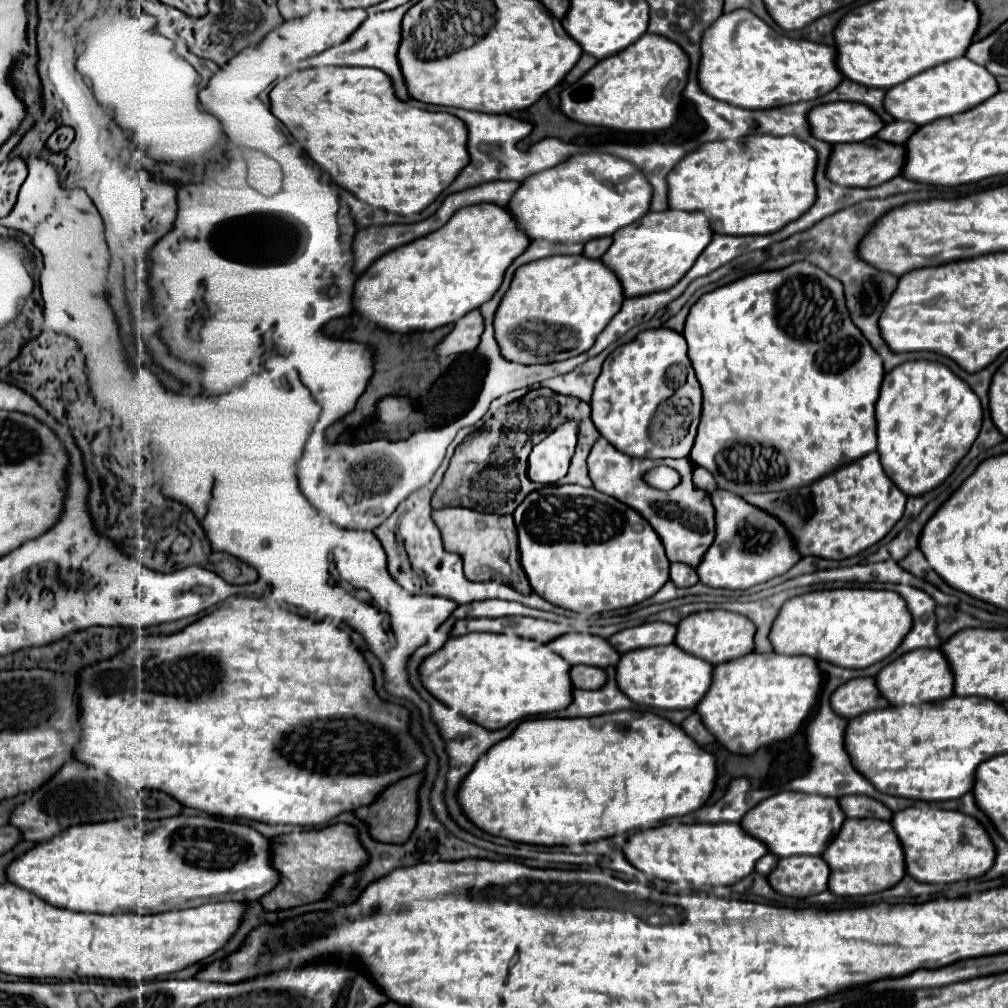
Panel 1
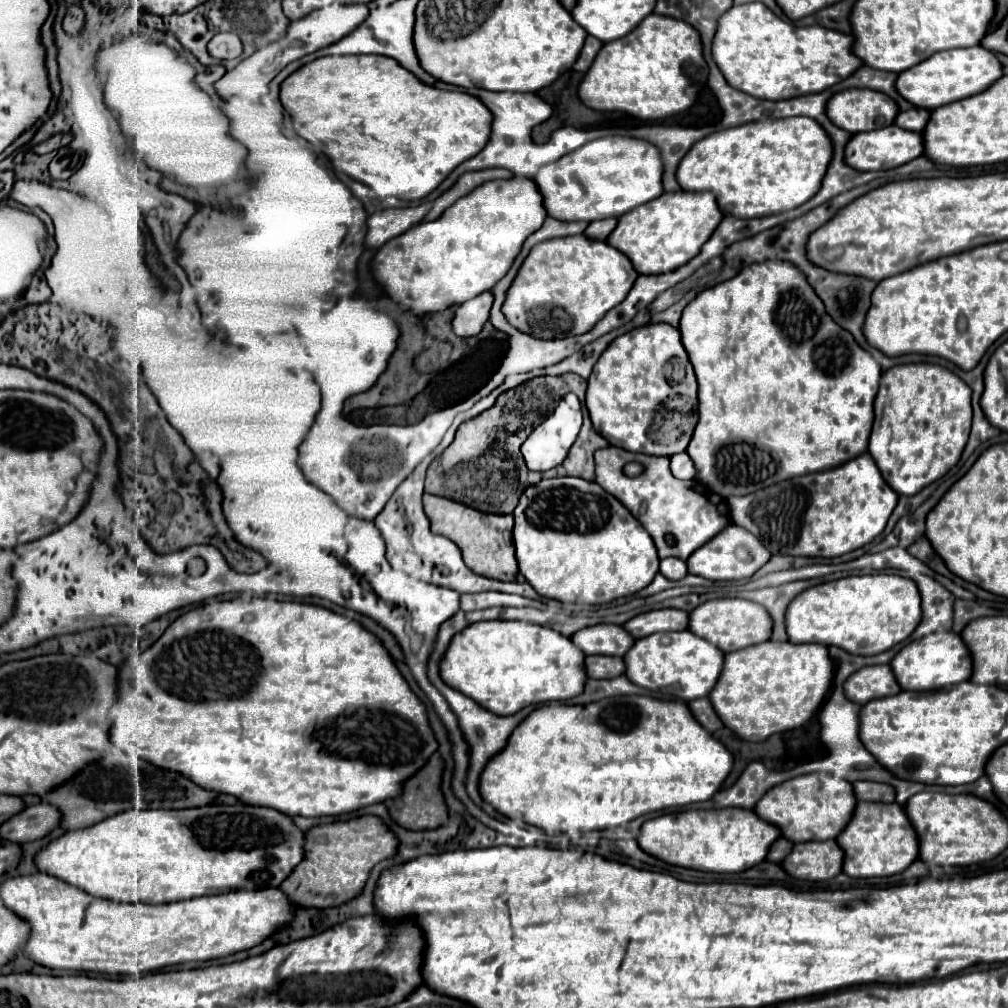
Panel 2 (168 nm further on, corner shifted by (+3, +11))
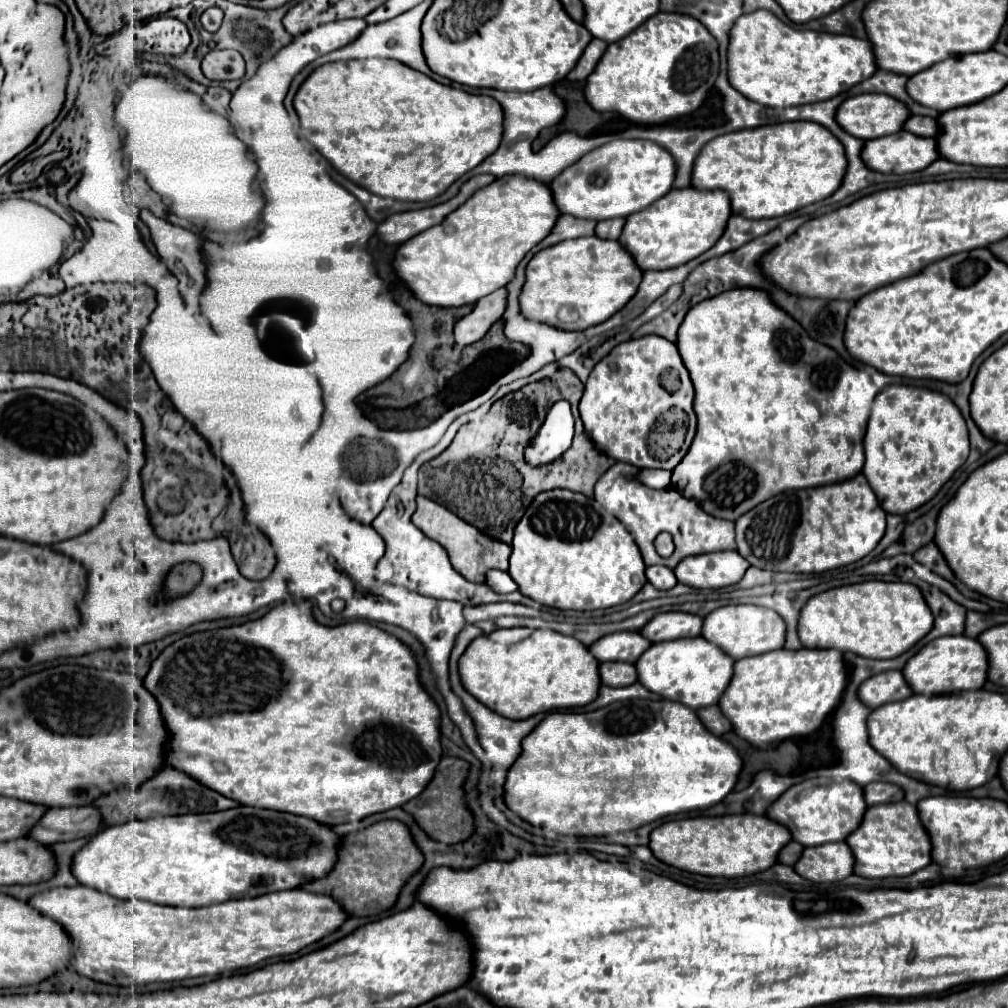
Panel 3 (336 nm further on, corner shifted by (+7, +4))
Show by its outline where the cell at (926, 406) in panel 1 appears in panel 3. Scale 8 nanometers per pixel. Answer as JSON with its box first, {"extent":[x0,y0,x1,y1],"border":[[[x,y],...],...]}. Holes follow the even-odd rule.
{"extent":[863,383,967,515],"border":[[[895,383],[875,397],[865,433],[863,473],[887,513],[905,515],[927,503],[965,463],[967,455],[967,425],[947,395]]]}

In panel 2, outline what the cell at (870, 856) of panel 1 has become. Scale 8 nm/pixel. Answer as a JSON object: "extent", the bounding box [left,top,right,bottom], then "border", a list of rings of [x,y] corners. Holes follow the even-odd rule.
{"extent":[837,802,917,878],"border":[[[859,802],[853,820],[837,836],[839,846],[845,850],[843,872],[853,878],[873,878],[899,874],[917,860],[917,834],[905,818],[905,806],[891,802]]]}

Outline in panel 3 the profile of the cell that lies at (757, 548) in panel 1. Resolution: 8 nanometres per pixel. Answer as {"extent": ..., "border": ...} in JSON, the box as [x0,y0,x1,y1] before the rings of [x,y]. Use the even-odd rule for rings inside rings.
{"extent":[675,551,749,589],"border":[[[715,551],[685,557],[675,567],[675,575],[679,583],[694,589],[721,589],[739,583],[747,569],[749,561],[737,551]]]}

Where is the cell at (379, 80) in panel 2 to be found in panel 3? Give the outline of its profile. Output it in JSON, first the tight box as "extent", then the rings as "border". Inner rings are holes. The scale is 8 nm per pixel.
{"extent":[293,59,503,201],"border":[[[353,59],[317,67],[299,87],[293,107],[301,121],[301,135],[347,179],[359,187],[397,201],[431,201],[453,181],[489,157],[503,131],[503,113],[487,95],[471,95],[441,85],[423,73],[391,59]]]}

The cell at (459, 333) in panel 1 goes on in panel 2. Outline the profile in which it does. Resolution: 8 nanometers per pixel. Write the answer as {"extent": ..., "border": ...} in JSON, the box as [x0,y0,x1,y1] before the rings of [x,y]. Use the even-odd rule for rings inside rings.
{"extent":[453,292,493,338],"border":[[[483,292],[473,300],[461,304],[453,318],[453,332],[461,338],[477,336],[483,330],[483,324],[489,320],[489,310],[493,306],[493,292]]]}

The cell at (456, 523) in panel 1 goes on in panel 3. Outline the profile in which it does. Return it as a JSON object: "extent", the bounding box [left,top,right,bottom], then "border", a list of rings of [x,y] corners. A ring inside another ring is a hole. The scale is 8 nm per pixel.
{"extent":[413,495,511,583],"border":[[[423,495],[417,497],[417,511],[413,513],[413,525],[417,529],[421,529],[429,539],[441,543],[447,549],[447,553],[449,553],[453,569],[459,571],[465,579],[469,579],[473,583],[483,583],[485,581],[485,573],[491,571],[491,569],[499,569],[499,571],[507,571],[509,569],[511,545],[487,537],[477,527],[465,523],[455,513],[451,513],[449,509],[445,509],[443,505],[439,505],[439,503],[431,501],[431,499],[425,499]]]}

